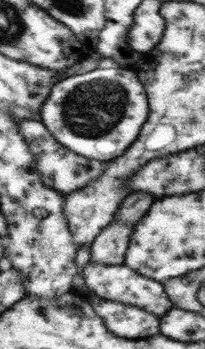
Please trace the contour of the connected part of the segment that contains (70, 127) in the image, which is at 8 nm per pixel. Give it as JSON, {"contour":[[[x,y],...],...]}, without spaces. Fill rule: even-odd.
{"contour":[[[104,66],[55,83],[40,108],[41,122],[66,149],[107,162],[121,156],[137,140],[149,114],[147,98],[135,70]]]}

